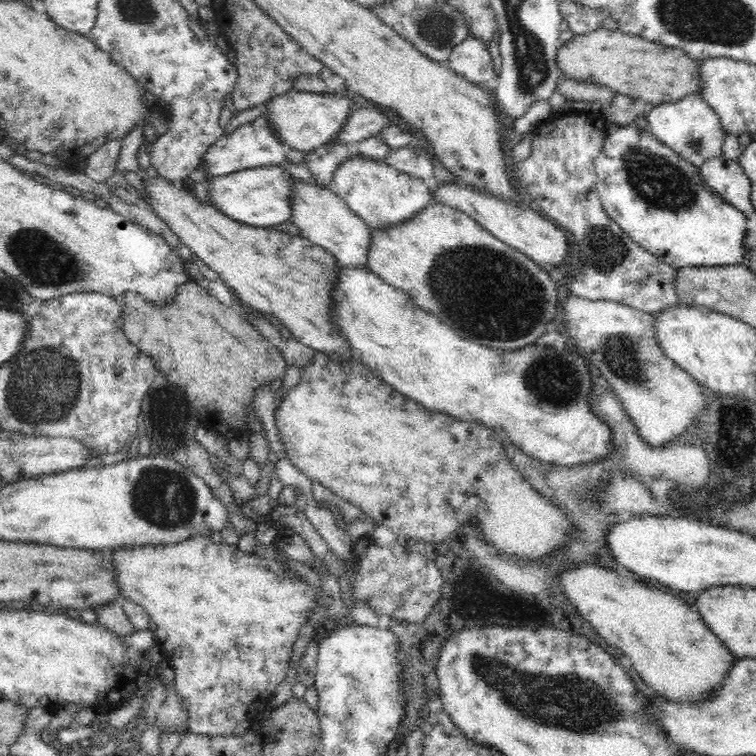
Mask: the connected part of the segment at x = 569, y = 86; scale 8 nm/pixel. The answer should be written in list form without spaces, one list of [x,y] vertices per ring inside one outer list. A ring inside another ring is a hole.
[[[561,75],[558,81],[557,91],[562,95],[564,100],[584,101],[584,102],[601,102],[607,105],[616,95],[611,88],[586,80],[576,80]]]

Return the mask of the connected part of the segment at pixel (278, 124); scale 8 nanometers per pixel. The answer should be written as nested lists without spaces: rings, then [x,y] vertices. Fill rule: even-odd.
[[[294,88],[273,98],[267,104],[267,121],[287,149],[310,151],[332,142],[352,114],[350,99],[337,92],[312,93]]]

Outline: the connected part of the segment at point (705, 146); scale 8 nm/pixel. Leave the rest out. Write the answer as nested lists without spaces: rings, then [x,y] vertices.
[[[690,94],[676,102],[655,105],[646,116],[646,129],[658,141],[670,147],[680,157],[690,161],[696,167],[702,167],[706,161],[722,154],[722,144],[729,132],[725,130],[716,111],[708,105],[702,95]]]

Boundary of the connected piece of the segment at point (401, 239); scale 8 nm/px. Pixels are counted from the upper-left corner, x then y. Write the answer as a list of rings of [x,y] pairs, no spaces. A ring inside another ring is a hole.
[[[434,202],[426,206],[424,210],[420,210],[416,216],[412,216],[412,218],[408,218],[404,222],[398,222],[398,224],[392,224],[392,226],[382,226],[382,228],[372,228],[372,236],[373,246],[367,253],[368,269],[380,279],[384,280],[384,282],[400,290],[404,290],[413,304],[417,305],[421,310],[440,318],[440,321],[448,326],[456,326],[455,331],[462,338],[467,338],[472,342],[477,342],[496,350],[516,350],[516,348],[524,348],[526,344],[532,344],[542,334],[546,334],[546,330],[552,324],[554,316],[560,312],[560,298],[558,298],[558,286],[556,286],[556,282],[552,282],[552,278],[542,268],[536,266],[537,263],[529,257],[526,257],[522,252],[516,251],[508,244],[502,242],[502,240],[499,240],[488,229],[484,229],[480,223],[476,222],[472,217],[469,217],[464,211],[456,209],[456,207]]]

